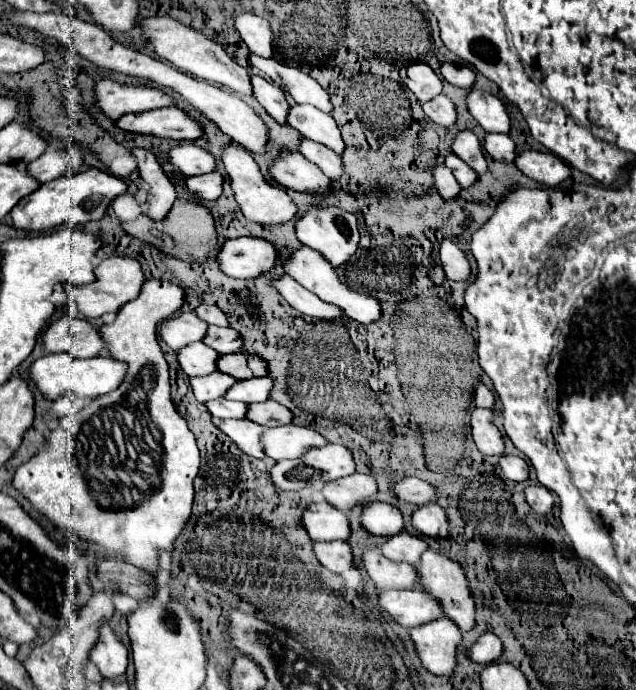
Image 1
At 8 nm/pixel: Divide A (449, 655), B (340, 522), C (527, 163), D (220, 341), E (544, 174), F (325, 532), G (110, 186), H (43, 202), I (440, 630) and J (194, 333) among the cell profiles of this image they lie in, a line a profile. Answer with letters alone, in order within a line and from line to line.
A I
B F
C E
D
G H
J

